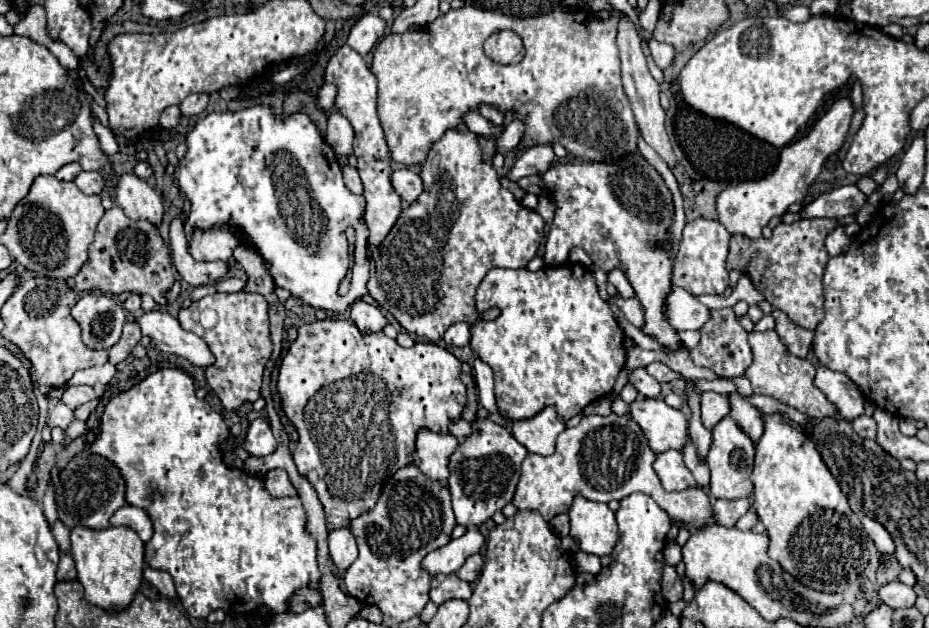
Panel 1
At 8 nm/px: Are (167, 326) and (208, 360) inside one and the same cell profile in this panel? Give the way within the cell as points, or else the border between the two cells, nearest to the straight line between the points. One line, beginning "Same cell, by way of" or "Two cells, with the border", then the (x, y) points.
Same cell, by way of (185, 349)

